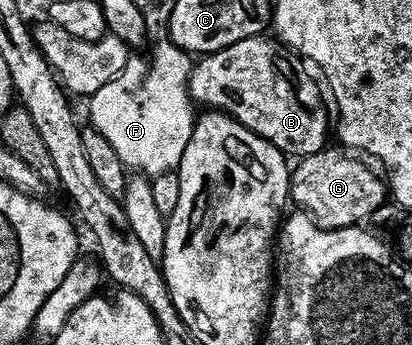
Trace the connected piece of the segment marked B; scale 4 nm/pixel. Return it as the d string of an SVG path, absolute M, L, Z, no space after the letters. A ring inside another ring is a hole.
M260 33L253 37L245 37L233 45L220 51L213 51L204 55L199 64L190 68L187 76L187 94L196 104L204 103L204 108L212 111L222 111L225 115L232 115L245 129L265 137L269 145L273 145L283 155L288 157L302 157L312 155L328 146L327 139L327 111L319 104L319 99L311 90L315 83L306 79L299 72L294 63L292 52L284 47L278 39Z

